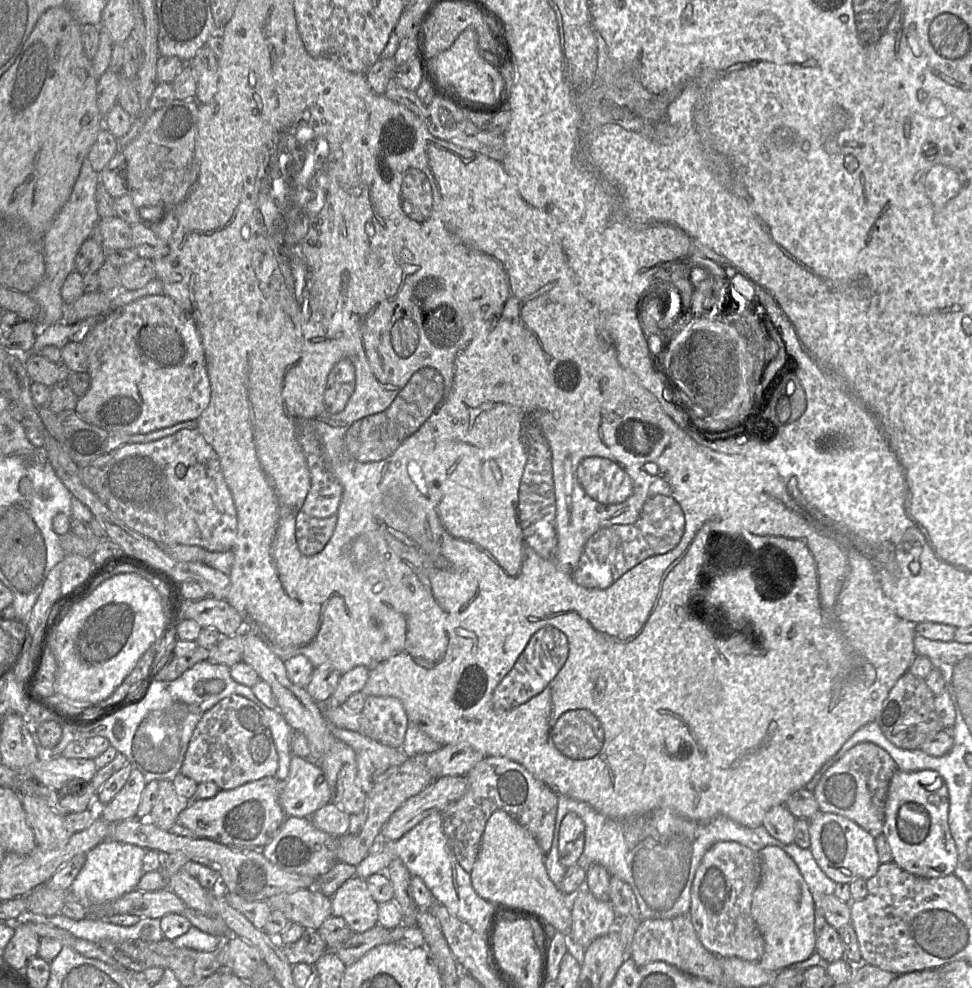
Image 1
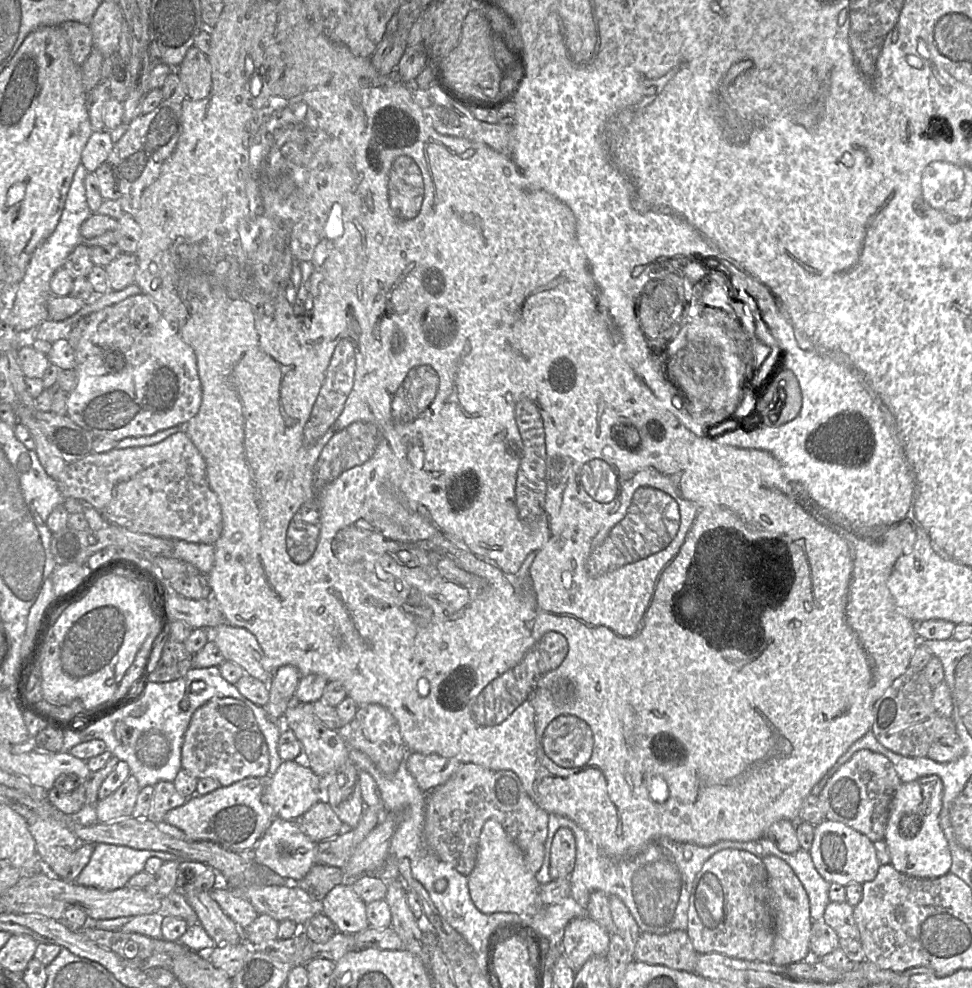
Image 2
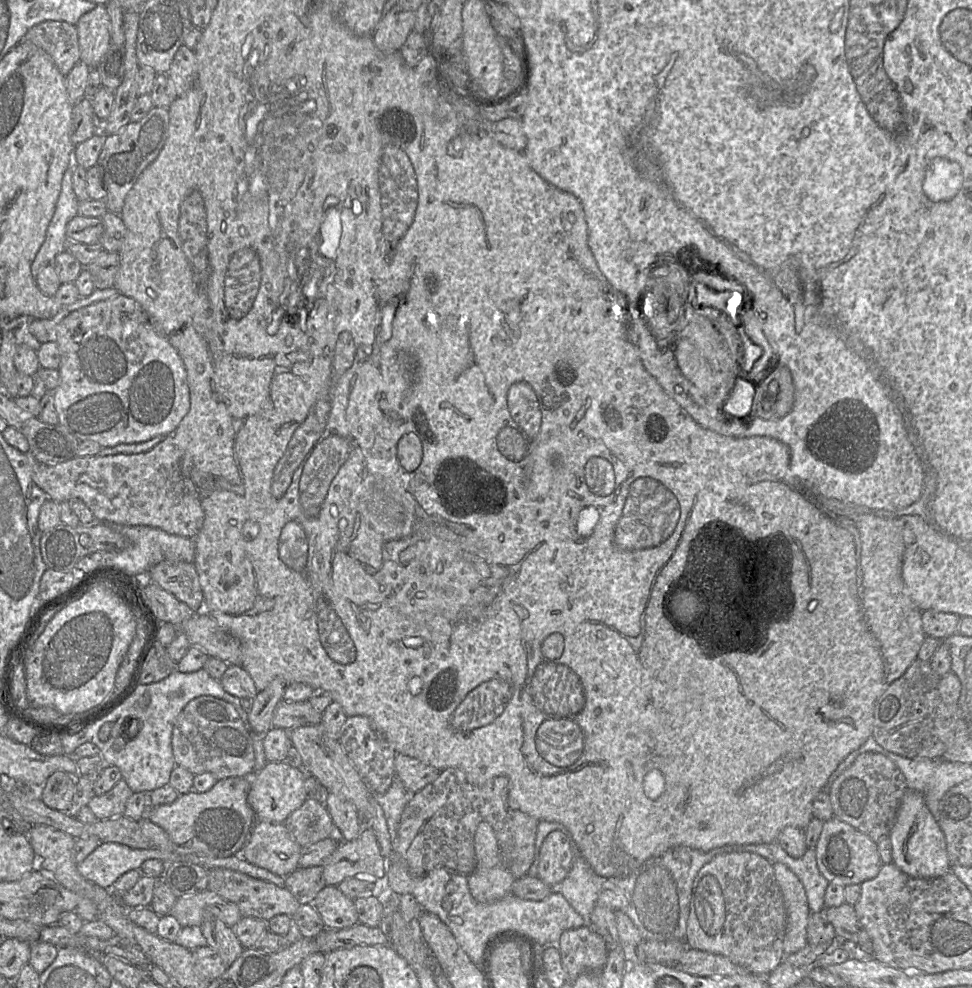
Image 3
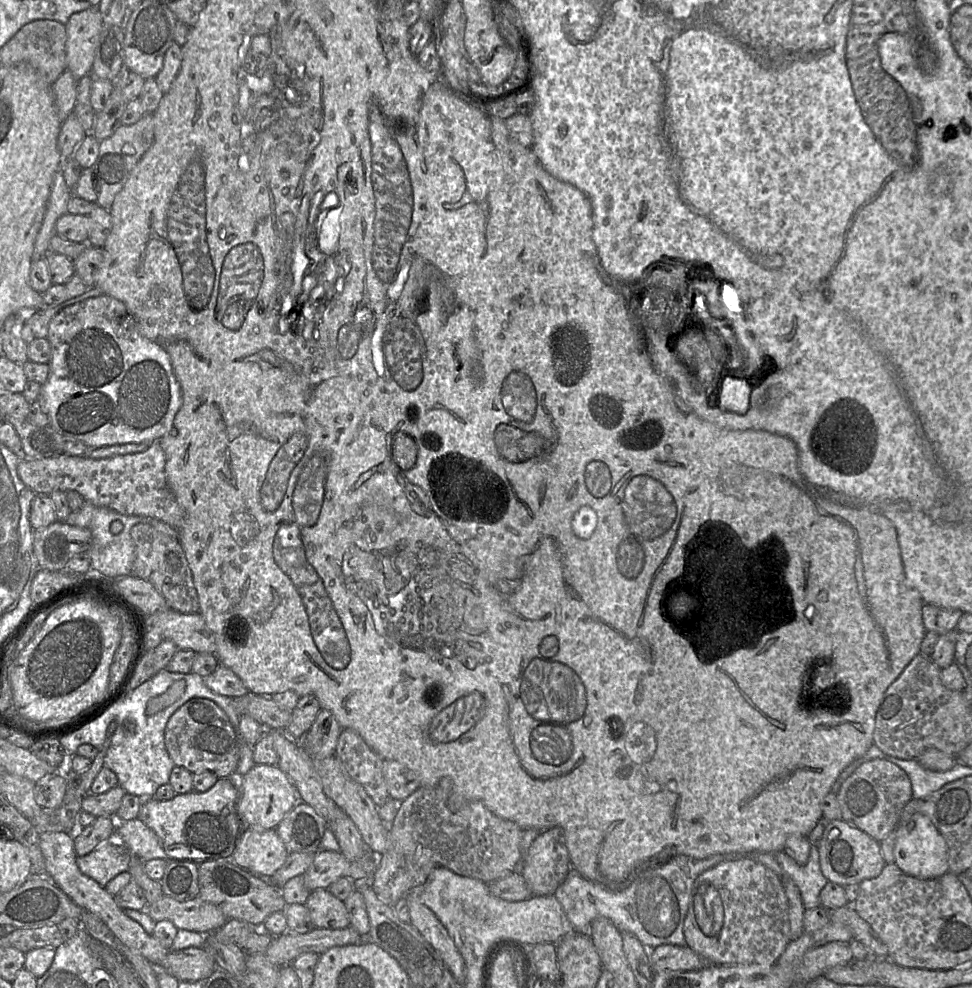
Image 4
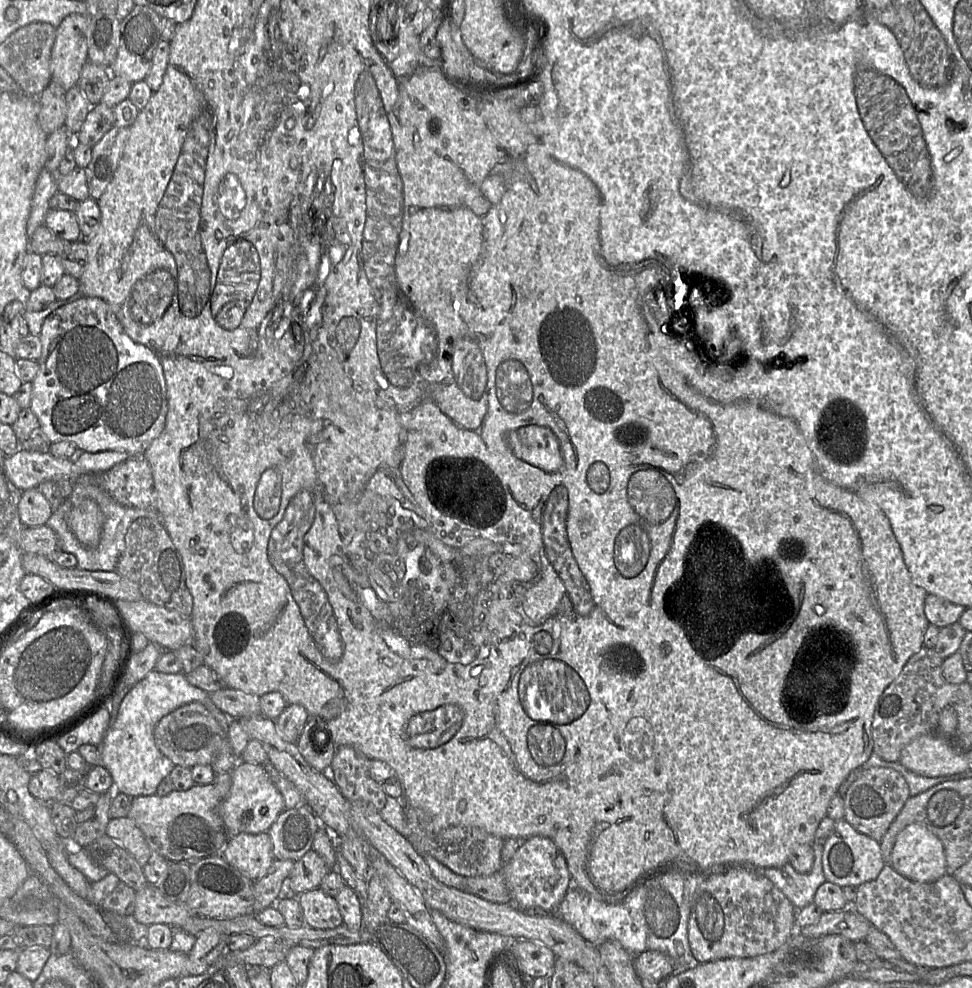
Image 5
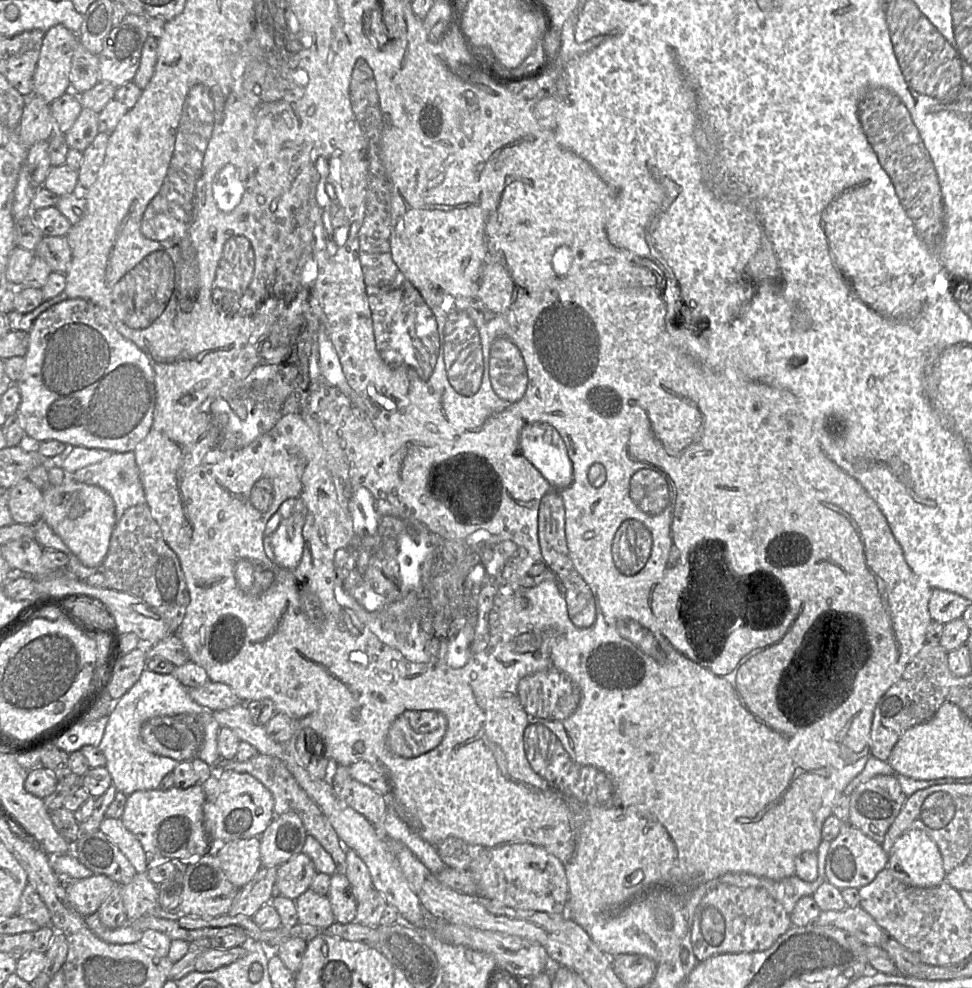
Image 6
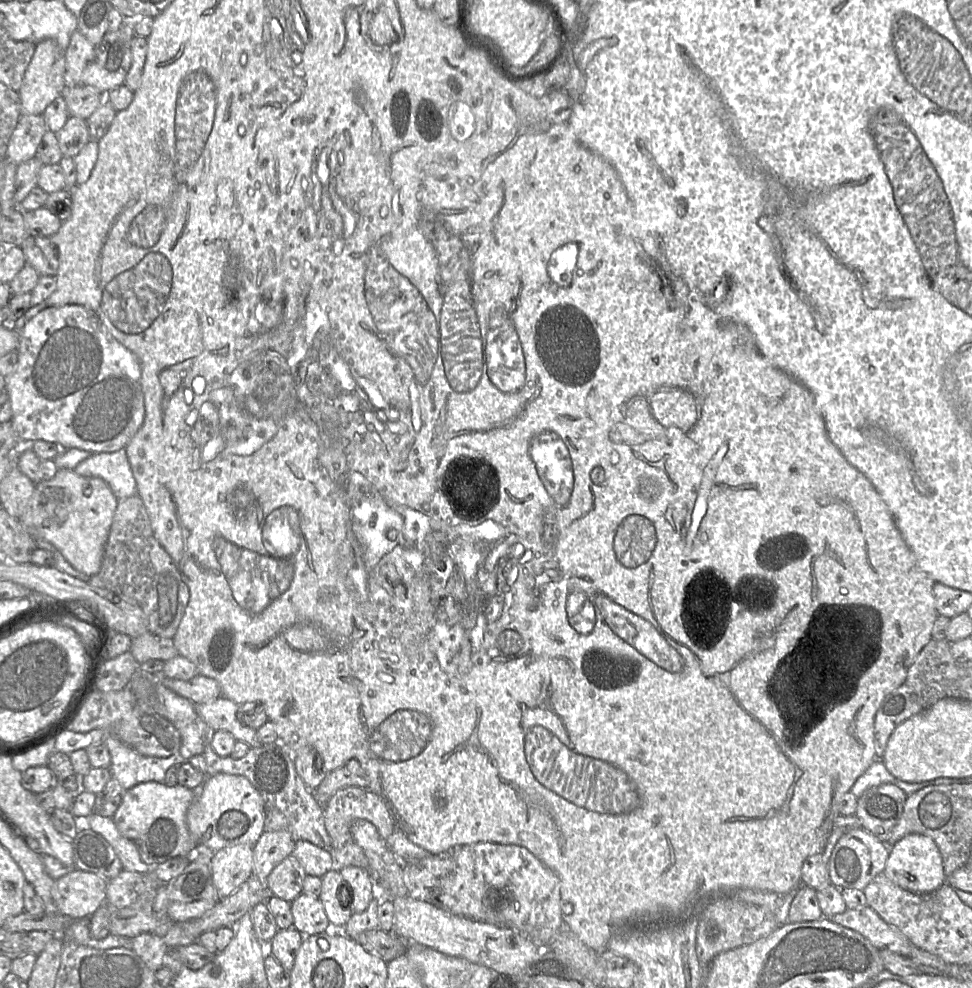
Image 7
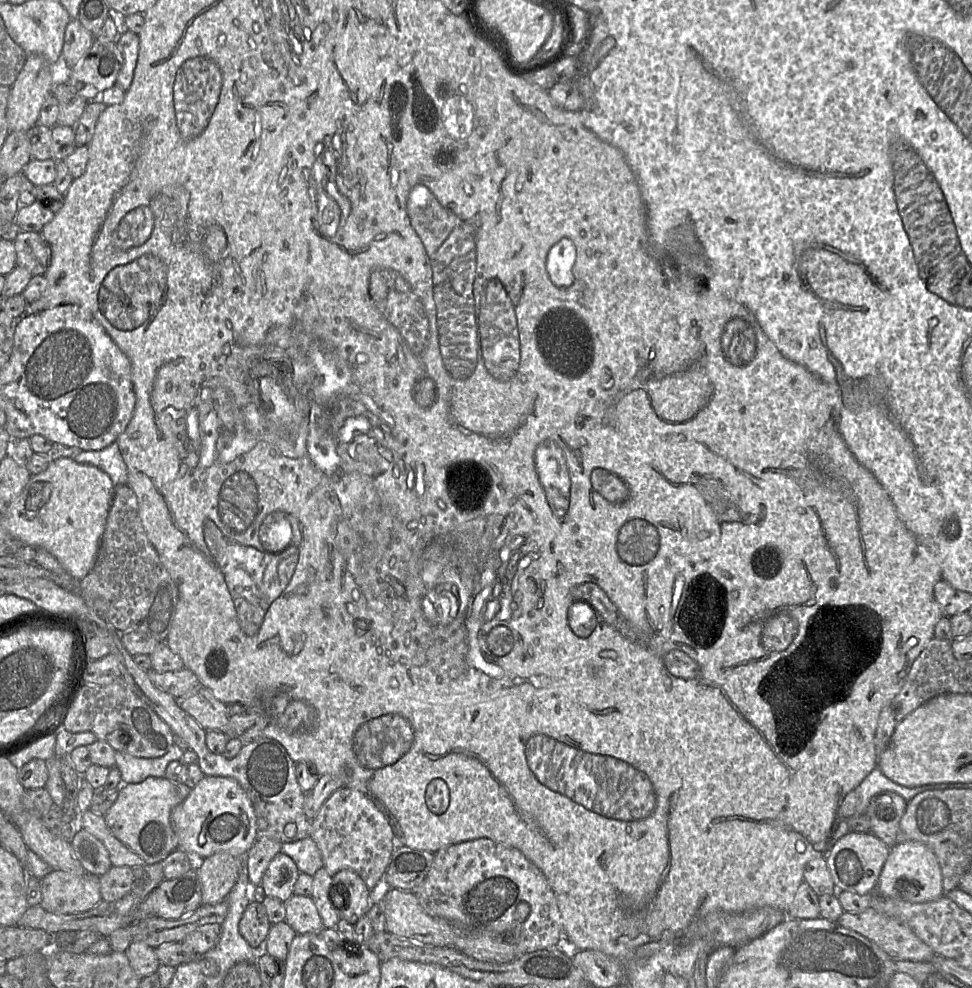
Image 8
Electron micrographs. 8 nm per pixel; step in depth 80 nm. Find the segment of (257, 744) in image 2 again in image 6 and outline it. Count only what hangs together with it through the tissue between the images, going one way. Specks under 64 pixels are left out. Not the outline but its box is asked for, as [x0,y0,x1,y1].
[140,714,204,762]

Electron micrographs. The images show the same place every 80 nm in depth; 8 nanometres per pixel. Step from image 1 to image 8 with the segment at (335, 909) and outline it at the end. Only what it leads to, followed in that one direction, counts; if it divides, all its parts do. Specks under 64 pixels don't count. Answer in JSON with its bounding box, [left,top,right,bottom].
[285,895,324,934]

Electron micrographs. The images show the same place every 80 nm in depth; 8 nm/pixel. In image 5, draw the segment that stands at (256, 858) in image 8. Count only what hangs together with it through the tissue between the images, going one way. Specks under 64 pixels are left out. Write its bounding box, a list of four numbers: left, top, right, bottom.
[267,804,322,860]

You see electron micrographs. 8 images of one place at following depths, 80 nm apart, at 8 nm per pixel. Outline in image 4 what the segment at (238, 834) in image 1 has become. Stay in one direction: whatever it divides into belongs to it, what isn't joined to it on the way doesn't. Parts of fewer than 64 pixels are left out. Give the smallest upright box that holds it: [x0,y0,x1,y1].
[138,778,245,862]

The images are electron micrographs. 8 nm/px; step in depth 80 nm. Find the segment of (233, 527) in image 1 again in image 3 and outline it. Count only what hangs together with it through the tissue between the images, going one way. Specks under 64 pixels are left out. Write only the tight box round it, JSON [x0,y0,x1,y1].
[32,436,204,538]

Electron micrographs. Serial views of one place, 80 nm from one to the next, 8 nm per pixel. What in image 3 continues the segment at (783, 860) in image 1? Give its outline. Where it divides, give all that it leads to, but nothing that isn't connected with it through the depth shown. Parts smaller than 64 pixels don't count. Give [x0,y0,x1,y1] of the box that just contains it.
[772,864,810,956]

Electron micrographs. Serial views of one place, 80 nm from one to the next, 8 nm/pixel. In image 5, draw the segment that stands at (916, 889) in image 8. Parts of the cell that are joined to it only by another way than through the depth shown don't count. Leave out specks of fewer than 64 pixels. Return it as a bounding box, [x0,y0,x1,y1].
[890,822,947,883]

